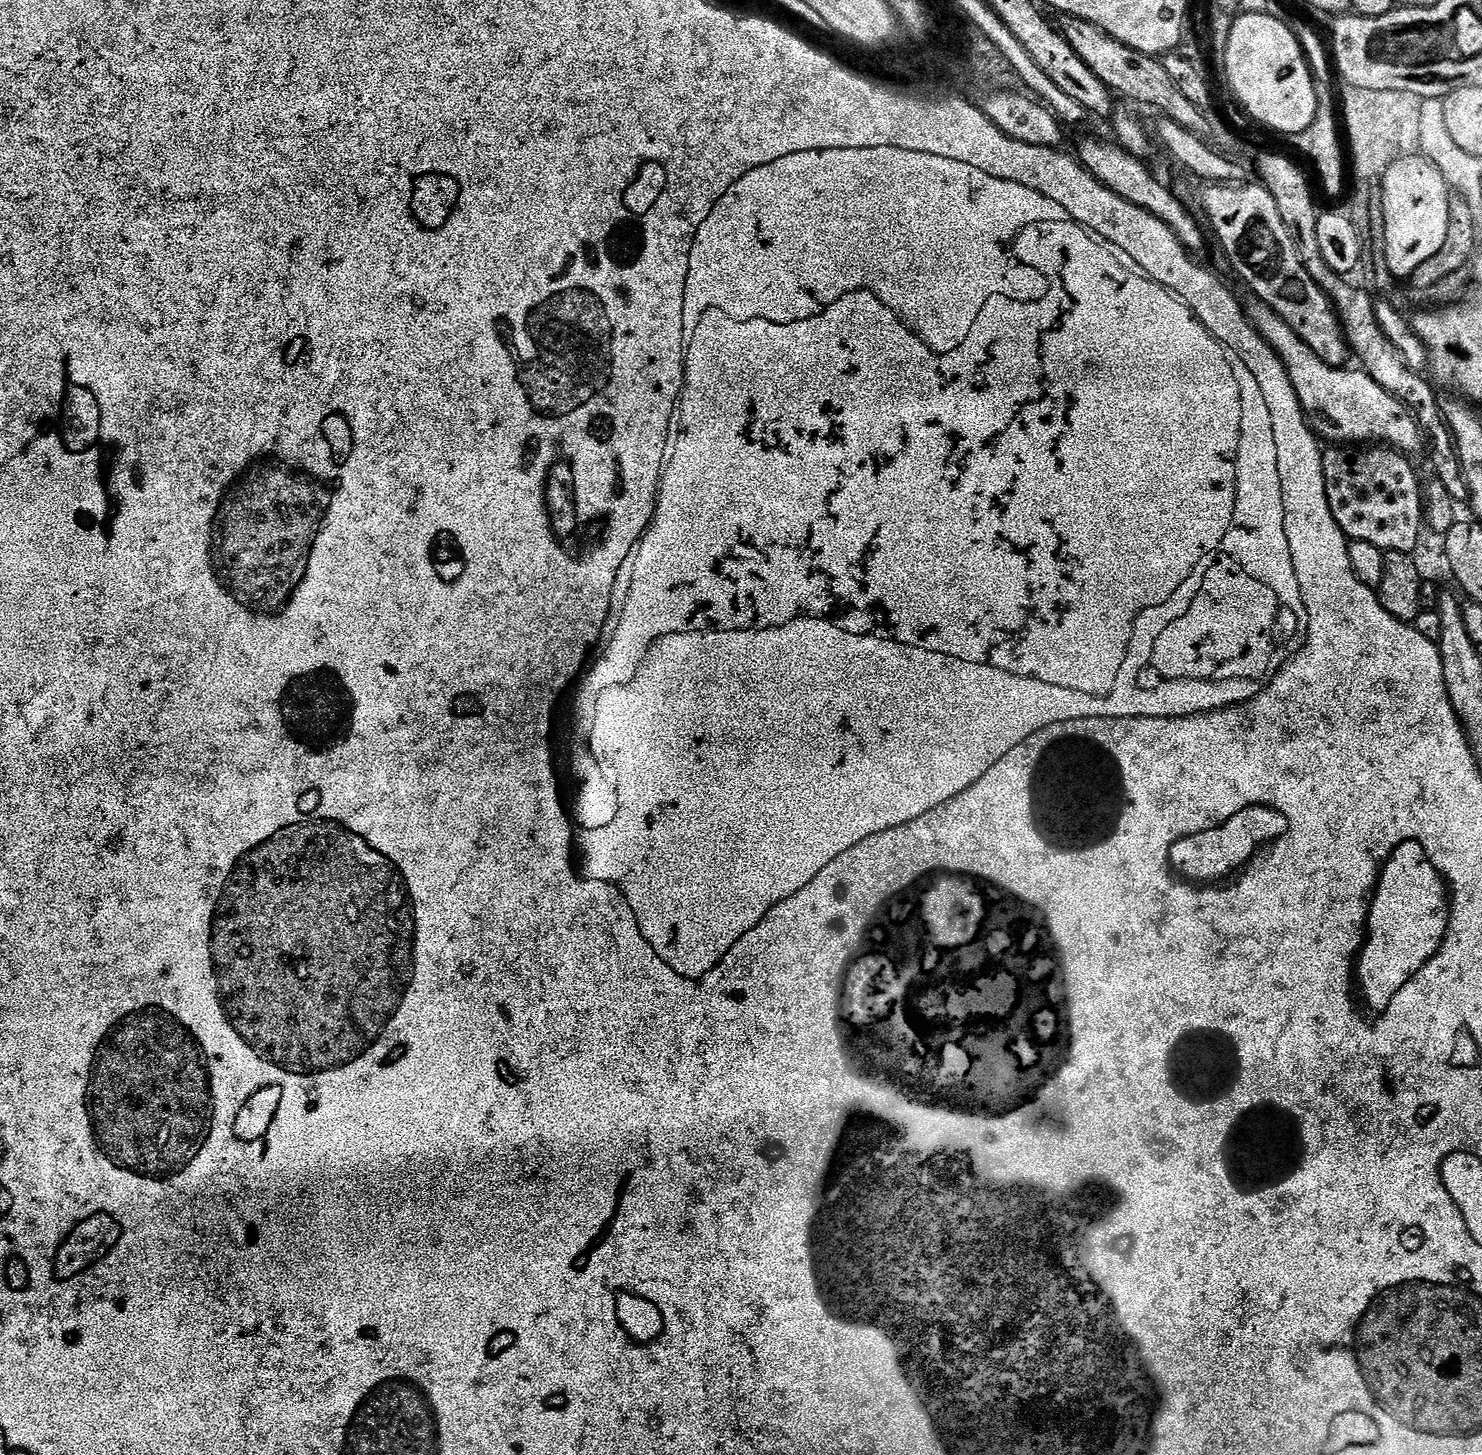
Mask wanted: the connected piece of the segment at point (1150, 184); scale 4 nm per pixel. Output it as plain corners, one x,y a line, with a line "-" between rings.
1084,140
1080,144
1078,160
1090,176
1094,177
1102,186
1106,186
1106,190
1118,194
1118,198
1122,198
1128,204
1133,204
1150,214
1154,214
1154,218
1161,220
1175,234
1176,241
1183,248
1187,248
1189,253
1197,254
1196,252
1203,250
1205,229
1199,228
1191,214
1184,209
1183,204
1144,165
1147,163
1141,157
1131,156
1127,150
1115,142
1107,144
1104,140

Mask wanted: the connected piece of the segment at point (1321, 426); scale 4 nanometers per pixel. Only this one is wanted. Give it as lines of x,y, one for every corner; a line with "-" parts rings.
1248,298
1248,301
1246,299
1243,301
1242,307
1252,329
1258,333
1261,340
1265,340
1271,346
1272,353
1283,362
1286,374
1294,386
1294,394
1298,398
1300,409
1304,411
1313,433
1321,441
1337,440
1340,444
1360,444
1356,446
1368,446
1375,442
1401,454
1413,454
1412,452
1418,451
1420,447
1422,449
1425,447
1426,441
1422,435
1421,425
1417,417
1416,420
1412,417
1415,416
1413,409
1406,407
1394,394
1382,390
1382,386
1378,386
1378,382
1374,382
1374,378
1370,378
1367,372
1363,370
1351,372
1351,367
1348,366
1343,368
1326,366
1326,362
1322,362
1322,358
1318,358
1318,354
1314,354
1314,350
1310,350
1310,346
1306,346
1306,342
1302,342
1302,338
1298,338
1298,334
1294,334
1290,326
1286,326
1284,319
1273,308
1266,306
1266,302

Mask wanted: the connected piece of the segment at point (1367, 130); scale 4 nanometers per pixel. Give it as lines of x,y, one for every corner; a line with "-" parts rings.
1347,86
1342,104
1342,128
1350,149
1350,164
1356,167
1356,189
1349,191
1346,214
1358,230
1358,242
1364,251
1362,260
1372,271
1372,280
1380,294
1390,294
1398,284
1384,257
1384,207
1380,193
1380,181
1386,170
1404,156
1413,155
1419,149
1419,112
1421,99
1402,90
1362,90

